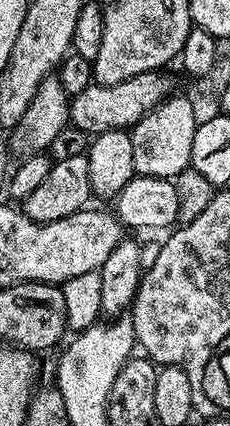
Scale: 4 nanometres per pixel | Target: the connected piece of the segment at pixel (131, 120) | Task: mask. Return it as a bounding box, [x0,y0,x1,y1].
[68,72,173,135]

